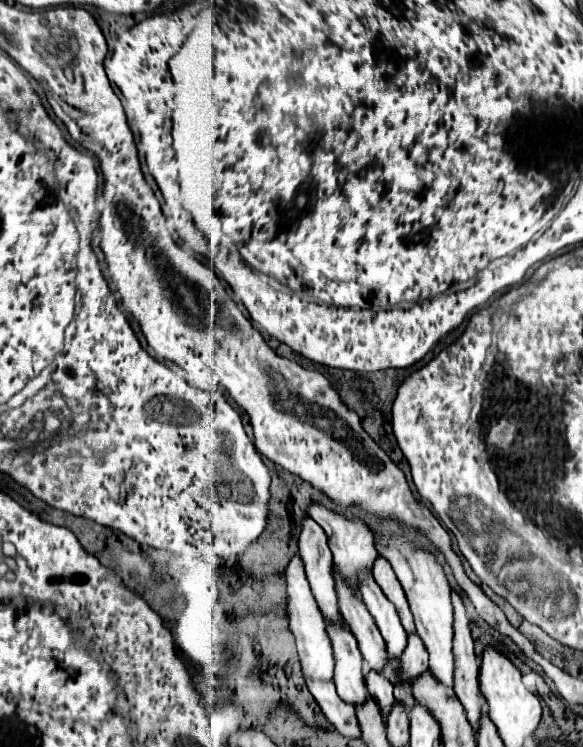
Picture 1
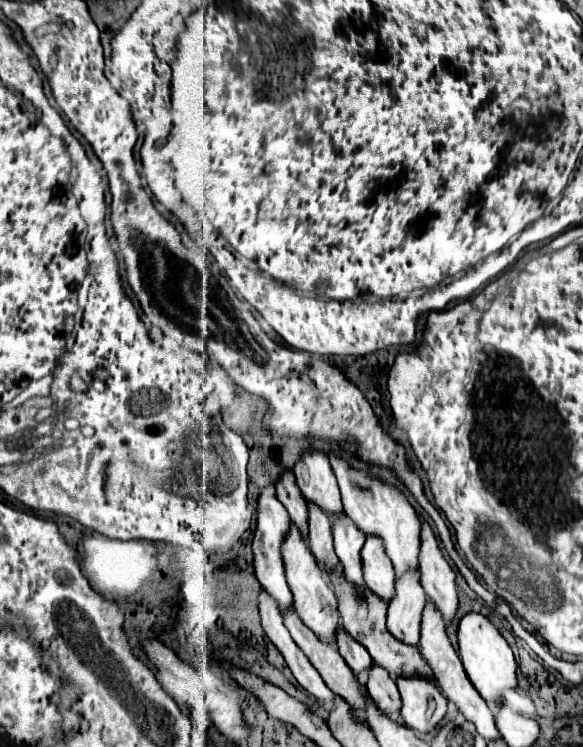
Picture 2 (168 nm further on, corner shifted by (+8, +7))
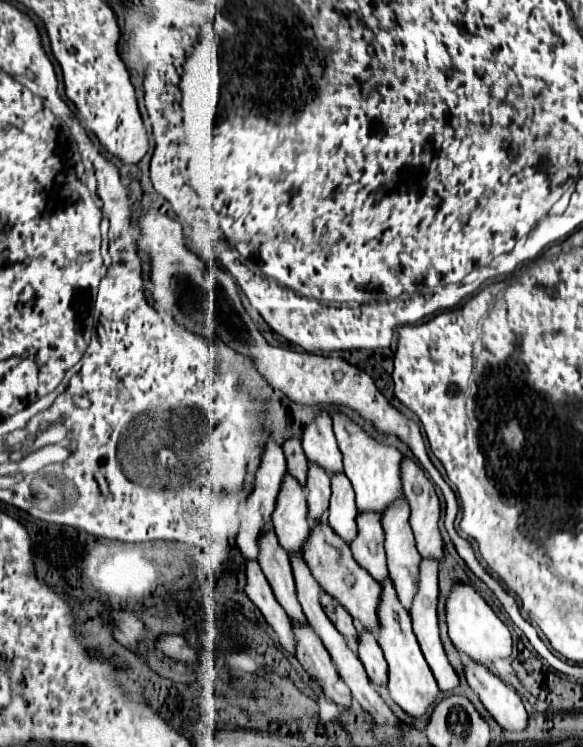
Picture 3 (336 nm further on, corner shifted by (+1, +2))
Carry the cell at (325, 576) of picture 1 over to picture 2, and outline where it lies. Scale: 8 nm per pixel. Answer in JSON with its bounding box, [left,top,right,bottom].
[276,471,308,537]

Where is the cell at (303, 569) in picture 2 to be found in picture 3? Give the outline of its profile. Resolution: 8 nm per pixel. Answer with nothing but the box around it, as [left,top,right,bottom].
[273,476,311,558]

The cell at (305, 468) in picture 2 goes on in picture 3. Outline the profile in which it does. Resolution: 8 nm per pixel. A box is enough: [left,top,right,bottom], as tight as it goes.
[301,412,343,476]

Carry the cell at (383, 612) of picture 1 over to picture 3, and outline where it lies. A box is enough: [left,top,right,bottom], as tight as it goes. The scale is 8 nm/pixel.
[329,474,357,544]

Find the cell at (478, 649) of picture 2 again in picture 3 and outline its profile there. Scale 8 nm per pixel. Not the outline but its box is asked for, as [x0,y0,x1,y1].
[447,584,513,668]

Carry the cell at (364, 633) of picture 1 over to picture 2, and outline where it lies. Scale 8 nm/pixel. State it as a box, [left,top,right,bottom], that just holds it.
[308,501,340,573]

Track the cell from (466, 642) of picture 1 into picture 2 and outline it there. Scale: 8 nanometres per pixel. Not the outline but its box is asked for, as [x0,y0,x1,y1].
[418,515,458,619]

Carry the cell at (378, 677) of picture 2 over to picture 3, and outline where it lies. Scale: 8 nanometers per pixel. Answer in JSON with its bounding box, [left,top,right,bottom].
[359,630,389,688]

